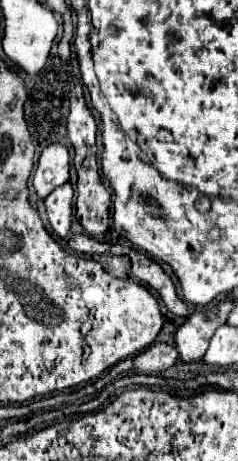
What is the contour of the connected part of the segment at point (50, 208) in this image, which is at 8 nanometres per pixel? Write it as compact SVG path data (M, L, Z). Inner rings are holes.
M64 183L64 185L60 185L60 189L54 189L44 199L48 221L50 221L52 229L62 239L66 239L68 233L70 233L70 223L72 223L72 197L74 197L72 185L70 183Z

